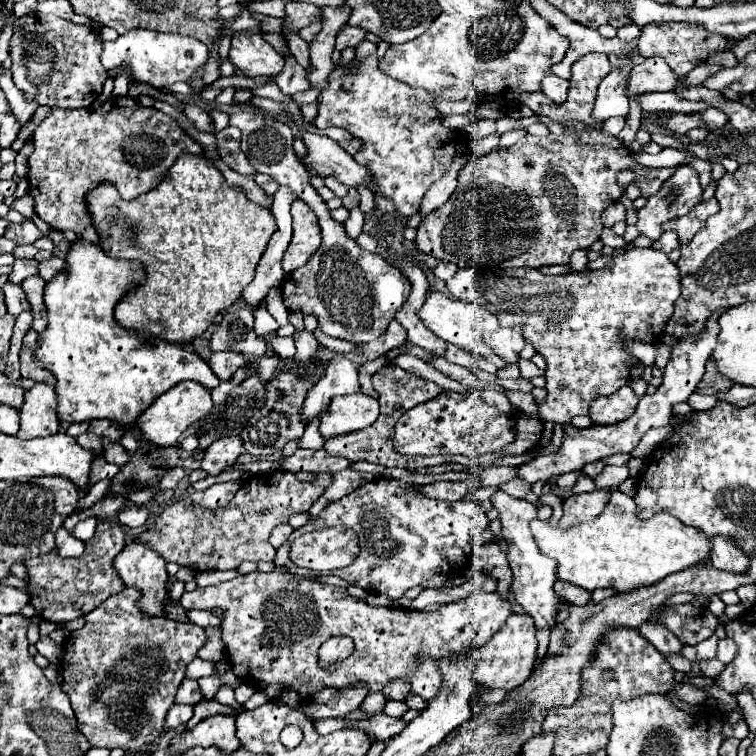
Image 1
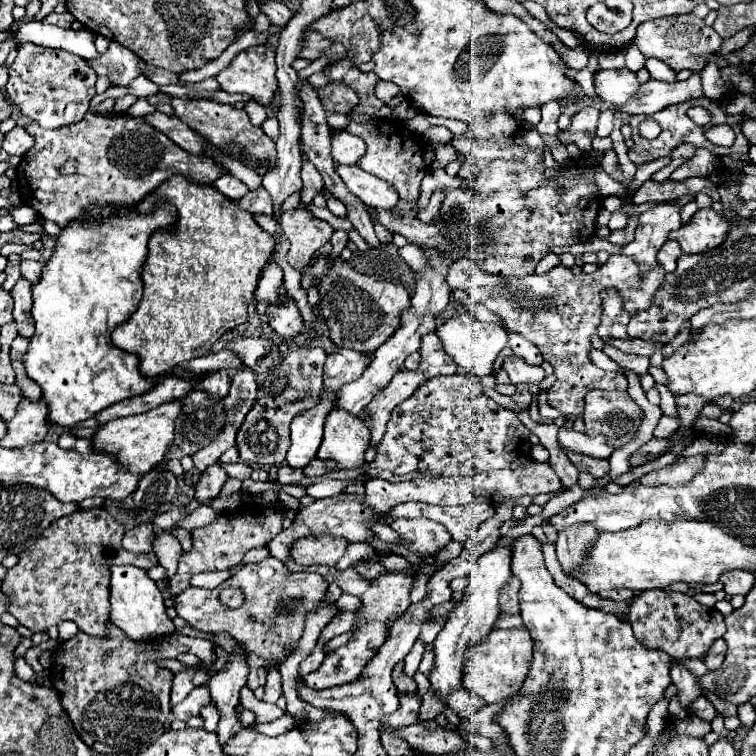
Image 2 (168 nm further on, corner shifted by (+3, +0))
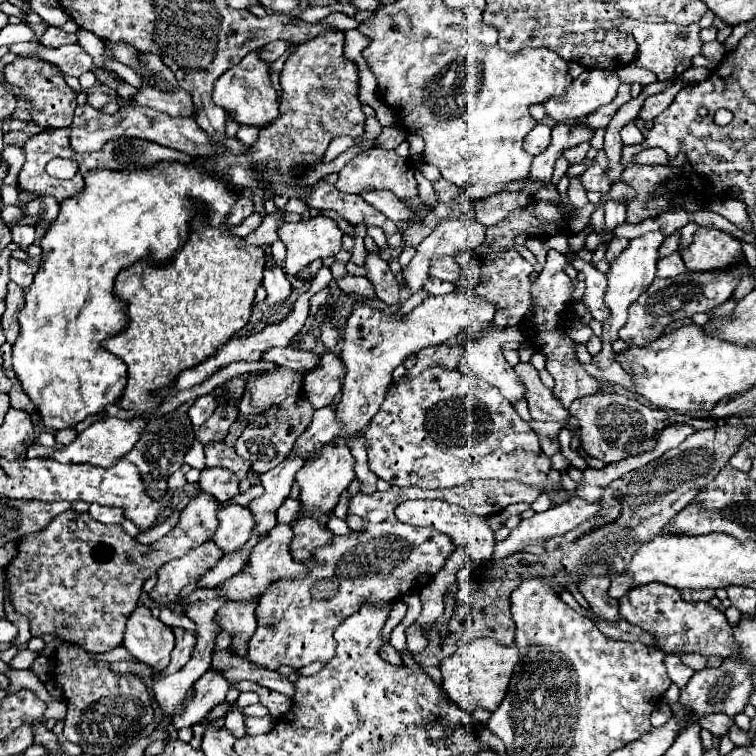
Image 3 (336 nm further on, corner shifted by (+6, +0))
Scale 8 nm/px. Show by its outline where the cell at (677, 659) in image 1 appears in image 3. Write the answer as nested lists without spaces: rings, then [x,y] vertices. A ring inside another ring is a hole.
[[[736,725],[730,729],[728,737],[730,737],[730,741],[732,741],[736,747],[746,747],[746,745],[750,745],[750,737],[748,737],[740,727],[736,727]]]

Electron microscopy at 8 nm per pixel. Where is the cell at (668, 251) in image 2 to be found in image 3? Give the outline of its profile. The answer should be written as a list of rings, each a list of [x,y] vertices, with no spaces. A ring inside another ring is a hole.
[[[672,253],[670,257],[664,257],[658,261],[658,277],[678,277],[686,271],[682,265],[680,253]]]

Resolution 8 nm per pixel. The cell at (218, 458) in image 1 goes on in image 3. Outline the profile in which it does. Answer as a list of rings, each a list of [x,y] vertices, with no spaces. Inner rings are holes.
[[[200,493],[180,513],[178,525],[152,545],[140,545],[120,525],[102,525],[88,513],[60,513],[44,531],[18,543],[18,555],[8,565],[12,605],[30,621],[32,637],[54,633],[88,653],[104,653],[122,643],[126,619],[134,611],[144,581],[168,561],[214,537],[218,501]]]

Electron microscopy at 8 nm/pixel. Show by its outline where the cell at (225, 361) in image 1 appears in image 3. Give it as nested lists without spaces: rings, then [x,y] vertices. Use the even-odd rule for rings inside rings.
[[[202,395],[188,409],[188,417],[190,417],[194,427],[202,427],[206,423],[206,419],[214,413],[214,409],[216,409],[216,397],[214,395]]]

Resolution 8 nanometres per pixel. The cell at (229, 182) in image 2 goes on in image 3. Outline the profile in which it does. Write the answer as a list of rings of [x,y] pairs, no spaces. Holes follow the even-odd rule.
[[[160,161],[148,169],[134,171],[92,169],[86,173],[84,181],[86,185],[82,187],[82,193],[60,203],[56,221],[50,223],[40,241],[42,263],[26,291],[26,305],[18,313],[20,335],[12,345],[12,369],[42,415],[44,425],[54,431],[74,427],[88,415],[100,413],[106,405],[116,403],[124,393],[126,363],[102,347],[104,339],[126,327],[126,303],[116,299],[112,293],[116,275],[136,261],[164,263],[172,259],[176,249],[182,249],[182,227],[184,241],[188,241],[192,221],[202,207],[206,209],[210,225],[220,227],[236,203],[236,197],[222,181],[192,163]]]

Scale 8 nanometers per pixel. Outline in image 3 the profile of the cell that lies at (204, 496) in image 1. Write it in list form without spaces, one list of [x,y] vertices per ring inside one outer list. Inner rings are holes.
[[[202,469],[200,471],[200,487],[204,493],[210,493],[216,501],[230,501],[234,499],[240,491],[238,491],[238,485],[240,485],[240,479],[236,475],[232,475],[230,471],[226,469]]]

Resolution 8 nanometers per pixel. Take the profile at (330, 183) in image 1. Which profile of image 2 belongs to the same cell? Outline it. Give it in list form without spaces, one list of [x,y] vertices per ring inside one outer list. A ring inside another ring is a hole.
[[[325,191],[323,193],[323,195],[325,196],[326,200],[327,200],[327,207],[328,209],[337,216],[340,217],[345,217],[347,218],[347,210],[345,205],[343,205],[343,203],[341,203],[341,201],[339,201],[338,199],[336,199],[329,191]]]

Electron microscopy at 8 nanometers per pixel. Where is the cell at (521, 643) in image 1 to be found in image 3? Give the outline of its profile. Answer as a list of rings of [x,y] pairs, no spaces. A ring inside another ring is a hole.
[[[476,639],[456,649],[452,657],[442,659],[438,669],[442,673],[444,691],[458,707],[466,709],[468,713],[472,713],[476,707],[482,707],[492,713],[506,695],[516,663],[518,663],[518,649],[514,645],[502,647],[494,639]]]

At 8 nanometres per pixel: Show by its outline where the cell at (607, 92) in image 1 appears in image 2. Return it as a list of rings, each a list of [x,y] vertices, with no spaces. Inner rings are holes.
[[[585,107],[581,109],[575,117],[573,123],[567,131],[559,133],[559,141],[563,145],[567,143],[577,143],[577,147],[585,153],[591,151],[591,141],[595,137],[595,127],[597,127],[597,119],[599,119],[599,109],[595,107]]]

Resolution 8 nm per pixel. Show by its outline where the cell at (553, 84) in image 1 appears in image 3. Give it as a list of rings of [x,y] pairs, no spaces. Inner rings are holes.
[[[536,123],[534,129],[526,135],[526,141],[522,143],[522,147],[526,149],[526,153],[530,155],[538,155],[546,149],[546,145],[550,145],[550,131],[552,127],[546,123]]]

